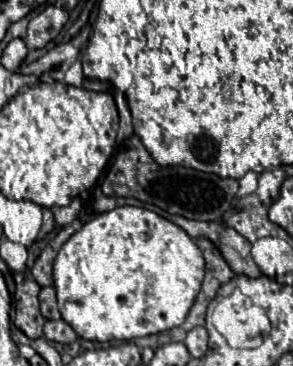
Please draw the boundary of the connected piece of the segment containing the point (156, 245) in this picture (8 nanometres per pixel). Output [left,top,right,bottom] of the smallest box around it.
[53,206,205,340]

